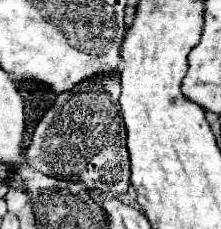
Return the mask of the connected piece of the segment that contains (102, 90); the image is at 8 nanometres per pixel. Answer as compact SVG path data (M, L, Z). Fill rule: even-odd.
M116 73L100 77L100 79L82 81L72 93L60 93L52 101L52 107L40 117L40 121L34 127L30 147L26 149L28 165L34 171L52 175L62 181L84 183L88 189L94 189L94 191L124 195L130 187L130 159L126 149L126 127L120 115L118 97L120 97L120 77Z

